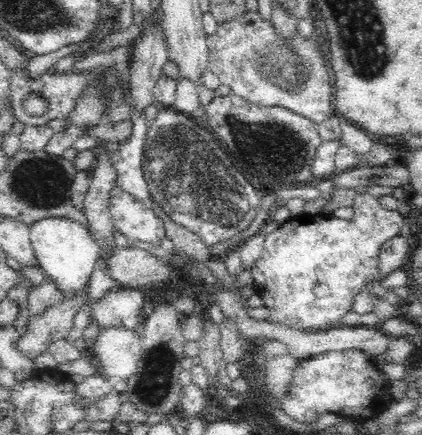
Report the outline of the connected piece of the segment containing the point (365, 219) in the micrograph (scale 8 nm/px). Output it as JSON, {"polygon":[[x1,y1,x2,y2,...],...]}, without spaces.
{"polygon":[[367,192,356,195,353,208,350,221,337,218,332,213,310,215,303,212,281,224,277,231,265,235,263,252,250,272,255,301,268,307,271,322,287,324,297,330,326,330,341,326,341,318,351,310,354,295,378,276,379,251,385,241,400,235,404,216,397,210,385,209,377,202,377,197]]}

